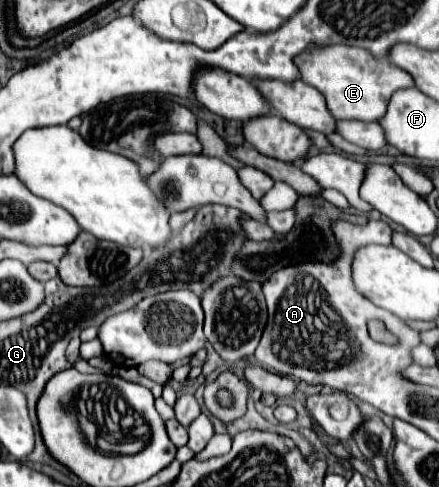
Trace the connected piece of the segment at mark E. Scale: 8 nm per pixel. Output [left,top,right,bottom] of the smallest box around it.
[296,45,414,121]

